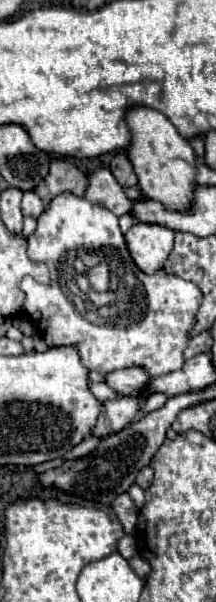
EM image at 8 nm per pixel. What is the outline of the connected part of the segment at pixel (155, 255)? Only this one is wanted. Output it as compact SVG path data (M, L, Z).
M135 223L125 233L125 241L133 261L143 273L149 275L159 271L167 261L173 249L173 237L175 231L161 225L147 225L147 223Z

